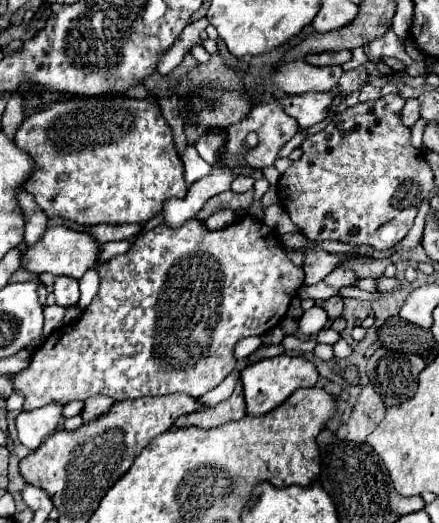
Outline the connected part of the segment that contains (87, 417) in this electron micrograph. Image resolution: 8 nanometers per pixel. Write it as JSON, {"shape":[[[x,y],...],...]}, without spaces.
{"shape":[[[96,395],[96,397],[90,397],[82,409],[82,419],[84,423],[90,423],[98,417],[102,417],[104,413],[110,411],[110,407],[114,405],[114,399],[110,397],[104,397],[104,395]]]}

